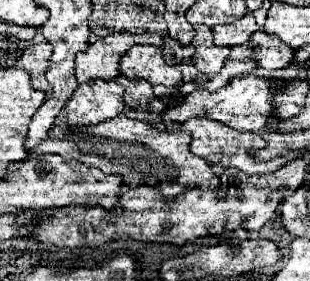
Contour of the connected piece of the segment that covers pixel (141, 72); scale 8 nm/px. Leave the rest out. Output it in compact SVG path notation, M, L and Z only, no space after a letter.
M133 45L121 59L121 73L129 79L145 79L151 85L183 85L181 67L165 63L161 49L151 45Z

